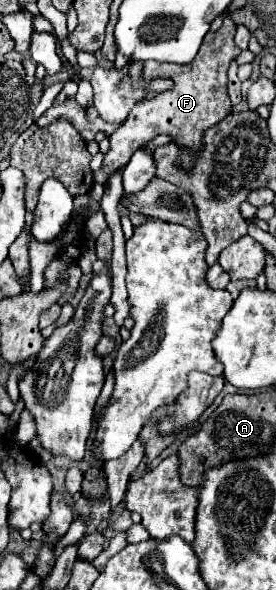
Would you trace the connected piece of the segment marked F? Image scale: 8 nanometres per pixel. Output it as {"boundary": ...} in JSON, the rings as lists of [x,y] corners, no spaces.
{"boundary":[[[225,17],[223,27],[219,31],[209,31],[205,35],[205,41],[199,49],[199,55],[193,61],[193,65],[199,67],[201,77],[191,77],[191,75],[179,73],[179,65],[175,65],[175,63],[147,61],[143,65],[143,81],[171,79],[173,87],[157,93],[151,99],[139,101],[131,109],[125,123],[121,123],[117,127],[117,131],[109,137],[111,139],[111,149],[105,153],[103,169],[113,173],[119,167],[127,165],[129,157],[139,147],[143,147],[147,141],[151,141],[153,137],[157,137],[161,133],[169,135],[181,151],[197,153],[197,151],[203,149],[205,129],[219,123],[221,119],[225,119],[231,113],[231,99],[229,99],[229,93],[227,93],[227,81],[229,81],[227,71],[229,71],[229,63],[241,53],[241,49],[233,41],[233,35],[235,35],[235,23],[229,17]]]}

